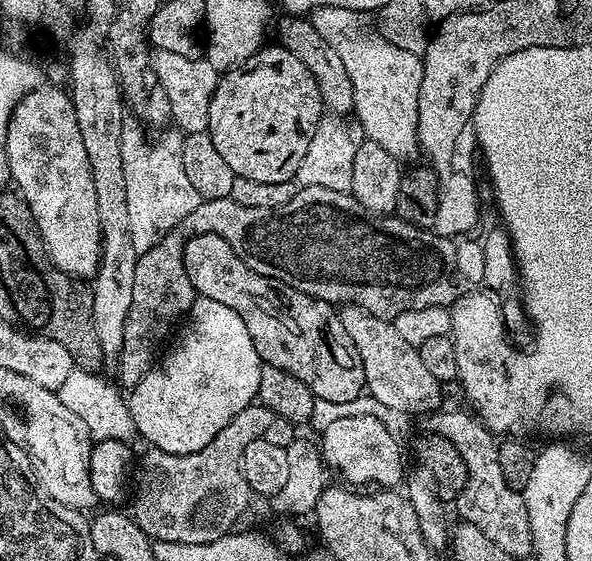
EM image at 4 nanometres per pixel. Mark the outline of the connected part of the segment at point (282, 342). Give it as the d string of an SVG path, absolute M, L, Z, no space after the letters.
M216 234L190 235L183 243L183 263L196 295L233 308L233 312L245 320L245 328L249 328L249 336L253 336L253 348L257 348L260 362L281 368L281 372L289 372L289 376L297 376L297 380L321 400L345 404L364 397L367 381L357 344L349 340L349 332L345 332L345 324L339 319L339 310L332 303L297 292L297 288L289 288L289 284L281 284L281 280L261 276L261 272L253 272L253 268L249 268L249 264L245 264L245 260Z

